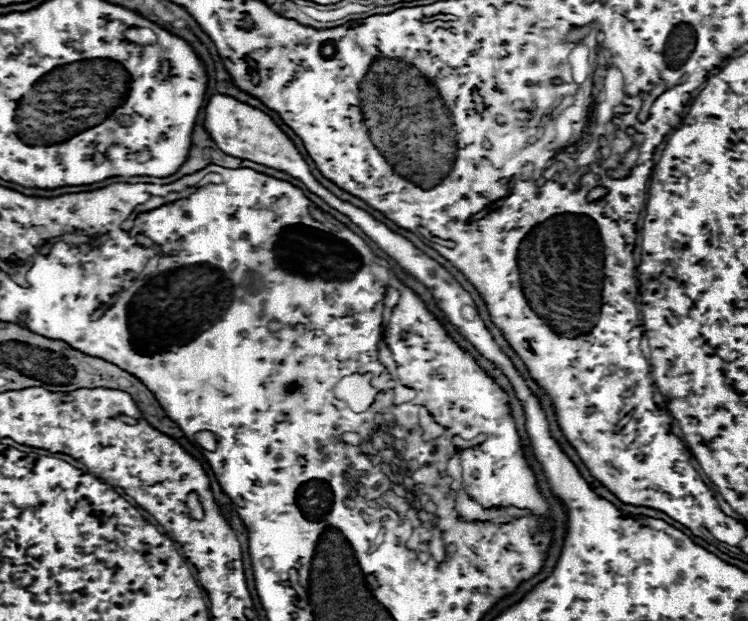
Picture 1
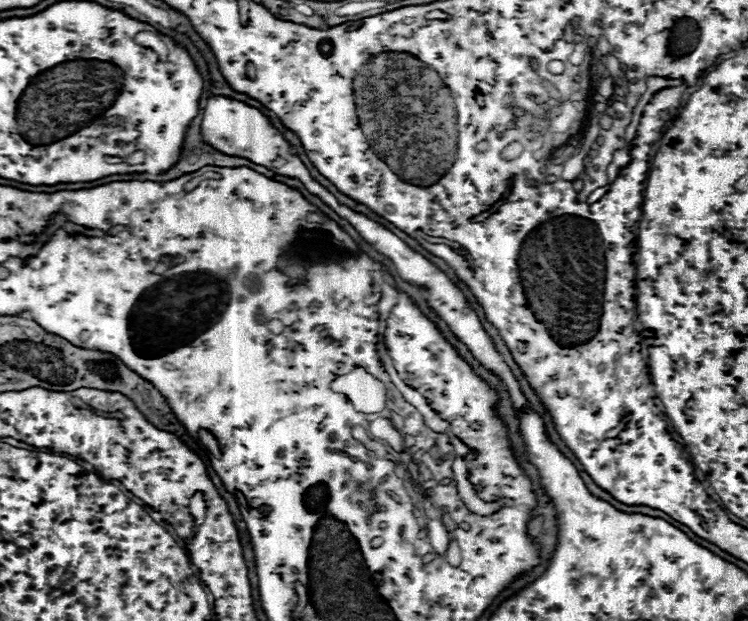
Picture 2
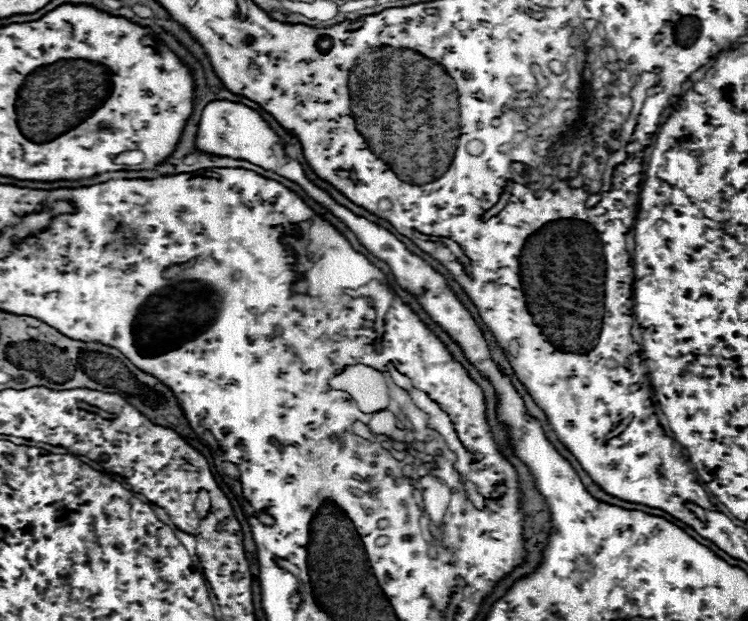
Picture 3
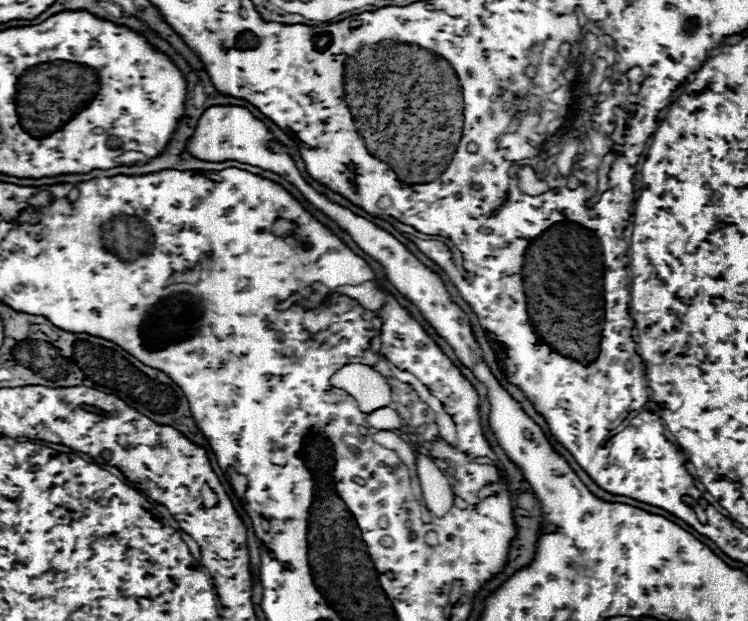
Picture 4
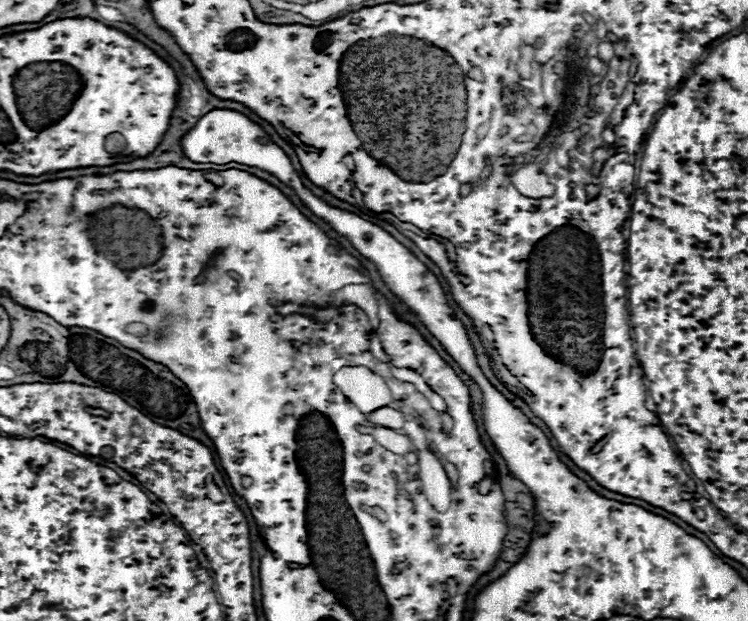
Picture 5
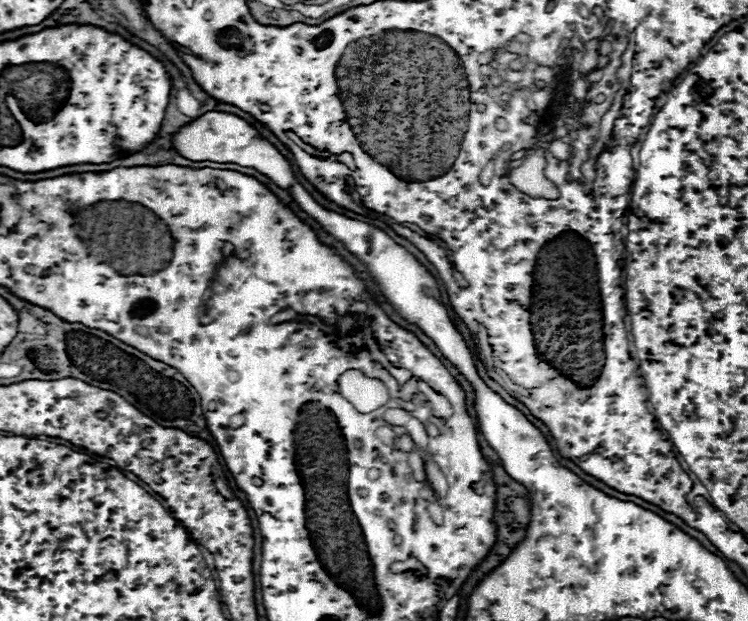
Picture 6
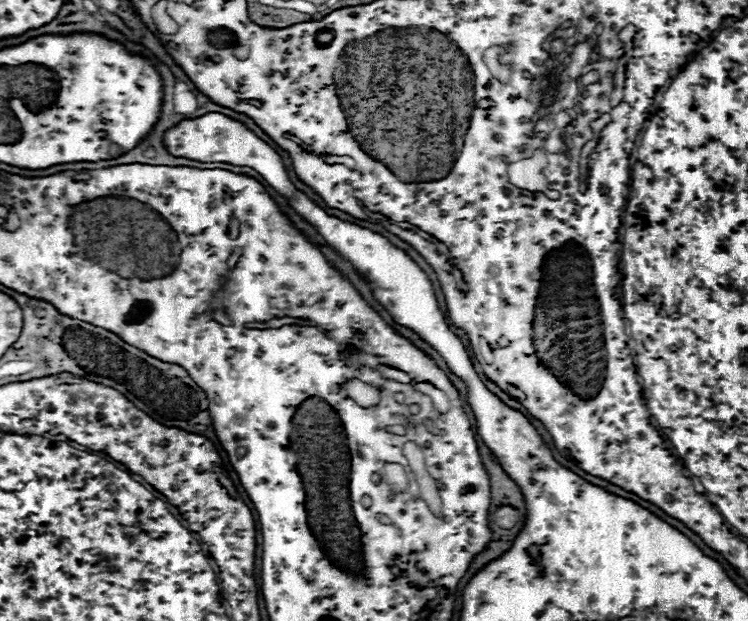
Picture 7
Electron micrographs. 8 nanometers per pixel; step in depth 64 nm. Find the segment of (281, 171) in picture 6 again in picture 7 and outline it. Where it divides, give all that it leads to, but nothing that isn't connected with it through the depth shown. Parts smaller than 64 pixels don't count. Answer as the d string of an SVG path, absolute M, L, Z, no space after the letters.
M208 112L200 118L180 120L176 126L164 132L162 142L172 156L182 156L182 158L196 160L196 162L226 162L232 166L254 168L278 194L286 196L288 200L296 196L296 188L288 180L282 158L264 140L260 140L252 130L248 130L242 122L232 120L220 112Z

